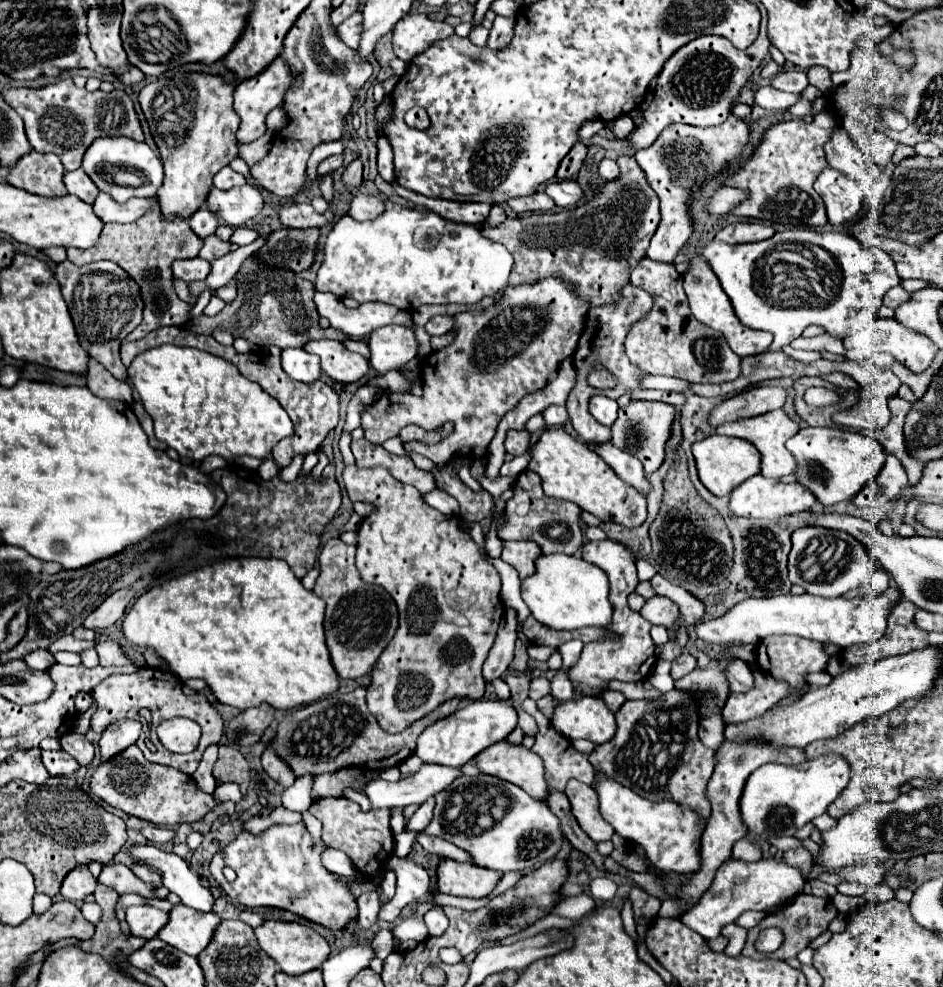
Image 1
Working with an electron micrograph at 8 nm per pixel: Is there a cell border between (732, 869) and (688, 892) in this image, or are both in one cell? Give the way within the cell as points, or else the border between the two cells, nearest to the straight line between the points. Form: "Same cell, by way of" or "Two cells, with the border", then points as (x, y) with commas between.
Two cells, with the border (683, 911), (688, 911), (694, 904), (698, 903), (704, 892), (712, 885), (718, 868), (726, 860), (731, 859)

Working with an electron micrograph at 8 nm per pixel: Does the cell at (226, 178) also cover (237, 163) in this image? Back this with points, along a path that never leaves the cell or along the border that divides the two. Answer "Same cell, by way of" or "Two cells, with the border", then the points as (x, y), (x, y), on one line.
Two cells, with the border (228, 165), (233, 170), (236, 170), (236, 172), (239, 172), (239, 174), (243, 174), (243, 176), (247, 180), (247, 184)

